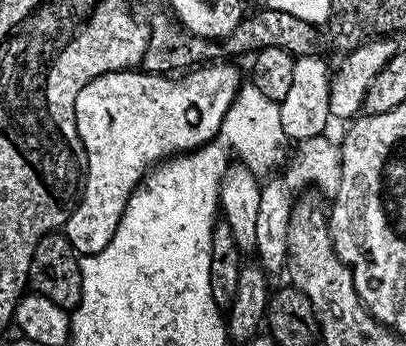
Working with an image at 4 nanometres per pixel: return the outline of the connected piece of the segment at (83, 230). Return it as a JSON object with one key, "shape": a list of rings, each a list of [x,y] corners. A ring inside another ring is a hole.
{"shape":[[[209,62],[176,78],[144,70],[108,72],[79,90],[75,122],[87,153],[85,192],[63,229],[78,257],[99,254],[111,242],[129,195],[150,169],[217,139],[223,118],[243,83],[240,70],[233,64]]]}

